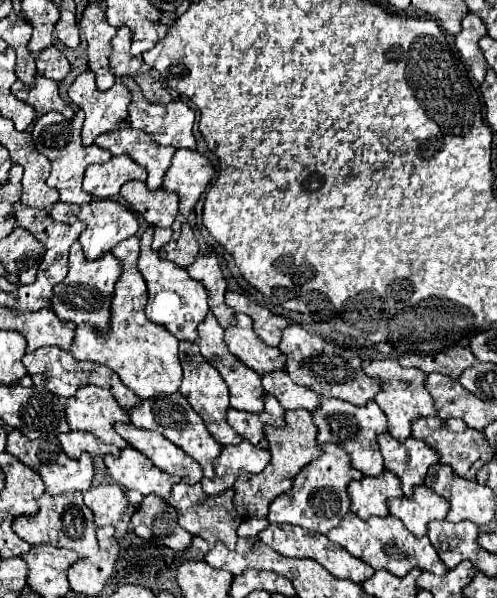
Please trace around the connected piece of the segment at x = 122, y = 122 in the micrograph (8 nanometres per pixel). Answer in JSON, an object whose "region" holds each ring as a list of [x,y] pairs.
{"region":[[[85,70],[83,74],[79,74],[75,78],[75,82],[69,86],[69,98],[79,106],[83,108],[85,112],[85,124],[83,124],[83,130],[81,130],[81,138],[83,138],[83,144],[89,146],[93,144],[93,140],[103,134],[103,132],[109,132],[109,130],[115,130],[115,128],[125,128],[129,126],[129,120],[127,120],[127,106],[131,102],[129,98],[131,94],[127,92],[127,88],[117,80],[115,86],[111,86],[109,90],[101,92],[97,86],[95,86],[95,74],[91,70]]]}

